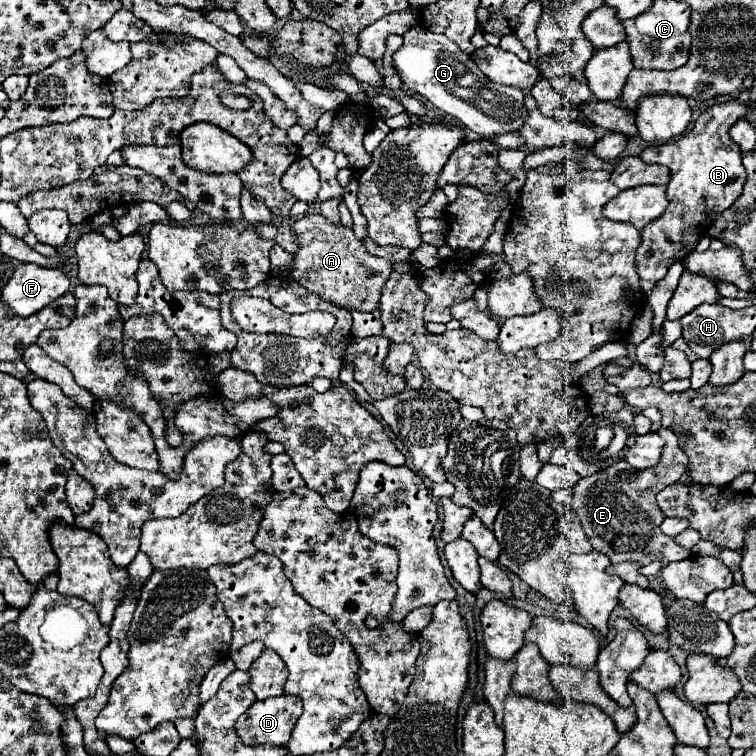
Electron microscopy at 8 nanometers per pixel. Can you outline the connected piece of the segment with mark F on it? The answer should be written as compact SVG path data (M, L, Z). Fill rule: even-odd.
M20 264L2 288L2 304L16 316L28 318L70 288L70 278L62 270L42 268L36 264Z

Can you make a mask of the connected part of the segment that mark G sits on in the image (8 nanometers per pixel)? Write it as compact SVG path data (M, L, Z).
M410 28L404 34L404 44L394 54L394 66L410 92L420 94L444 114L480 134L480 138L490 138L500 132L516 132L524 124L528 108L524 106L522 90L488 82L472 58L452 40L444 38L444 34L434 34L426 28Z

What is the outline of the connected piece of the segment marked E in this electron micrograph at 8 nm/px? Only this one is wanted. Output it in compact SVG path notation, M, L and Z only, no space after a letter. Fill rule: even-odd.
M661 427L658 434L664 438L666 444L654 468L634 470L628 462L620 460L606 470L600 470L588 478L580 478L580 482L574 488L570 506L580 518L592 548L608 554L612 564L624 560L640 562L642 566L654 560L668 564L674 560L684 560L692 554L690 550L684 550L674 542L674 538L668 538L660 530L664 514L660 514L660 508L656 506L656 494L668 484L680 480L680 476L688 468L688 456L680 448L678 438L672 430Z

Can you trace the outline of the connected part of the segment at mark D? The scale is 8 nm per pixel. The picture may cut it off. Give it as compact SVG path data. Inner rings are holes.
M276 696L252 704L238 720L236 734L246 746L286 746L296 720L302 714L302 702L296 696Z

